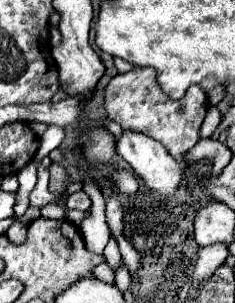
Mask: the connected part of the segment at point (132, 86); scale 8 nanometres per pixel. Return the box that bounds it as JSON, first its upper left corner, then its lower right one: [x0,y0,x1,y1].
[104,67,206,161]

